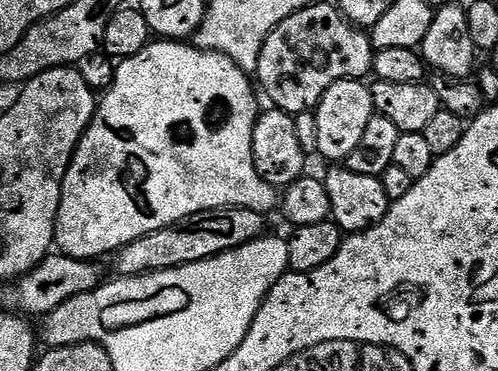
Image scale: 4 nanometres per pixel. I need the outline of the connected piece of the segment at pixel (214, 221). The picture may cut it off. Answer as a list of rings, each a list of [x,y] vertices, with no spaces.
[[[226,206],[222,210],[207,210],[194,216],[186,216],[186,220],[178,220],[154,232],[146,232],[146,236],[138,236],[138,240],[130,240],[130,244],[115,251],[115,273],[121,278],[133,278],[139,274],[153,274],[210,260],[214,256],[256,241],[265,233],[264,222],[265,215],[241,206]]]

